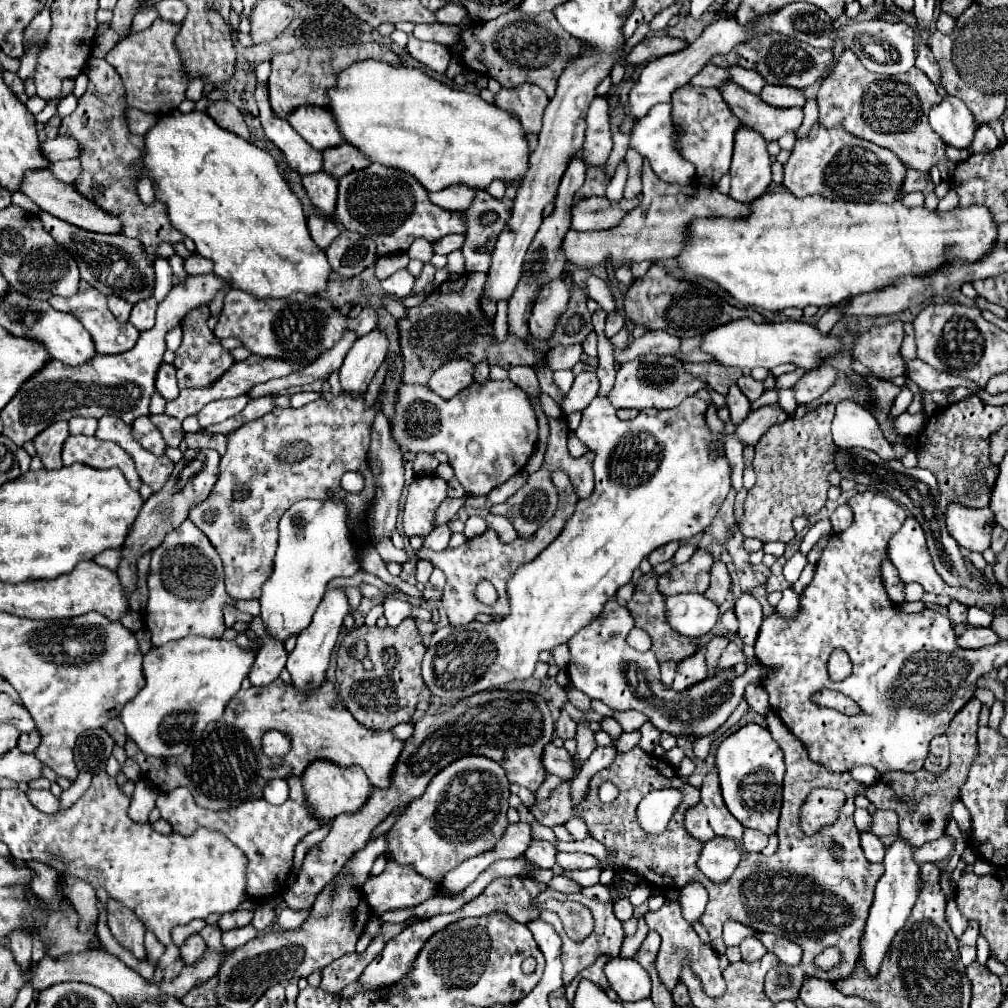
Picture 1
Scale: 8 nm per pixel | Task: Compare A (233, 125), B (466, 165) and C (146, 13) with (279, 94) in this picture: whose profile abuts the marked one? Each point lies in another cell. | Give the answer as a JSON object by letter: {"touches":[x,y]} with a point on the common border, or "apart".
{"A":"apart","B":{"touches":[352,64]},"C":"apart"}

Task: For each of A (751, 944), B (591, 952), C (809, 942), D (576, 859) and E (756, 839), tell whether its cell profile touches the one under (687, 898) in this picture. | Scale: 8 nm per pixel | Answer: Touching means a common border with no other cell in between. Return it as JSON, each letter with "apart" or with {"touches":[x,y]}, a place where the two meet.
{"A":"apart","B":"apart","C":{"touches":[706,903]},"D":"apart","E":"apart"}

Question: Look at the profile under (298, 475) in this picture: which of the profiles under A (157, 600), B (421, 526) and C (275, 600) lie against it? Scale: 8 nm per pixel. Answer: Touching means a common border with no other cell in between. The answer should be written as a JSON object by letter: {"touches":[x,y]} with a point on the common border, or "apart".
{"A":{"touches":[221,563]},"B":"apart","C":{"touches":[277,536]}}

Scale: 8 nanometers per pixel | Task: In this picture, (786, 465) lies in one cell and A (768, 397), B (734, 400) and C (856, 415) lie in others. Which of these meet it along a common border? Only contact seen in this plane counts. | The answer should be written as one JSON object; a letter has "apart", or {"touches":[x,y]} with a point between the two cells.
{"A":"apart","B":"apart","C":{"touches":[831,427]}}

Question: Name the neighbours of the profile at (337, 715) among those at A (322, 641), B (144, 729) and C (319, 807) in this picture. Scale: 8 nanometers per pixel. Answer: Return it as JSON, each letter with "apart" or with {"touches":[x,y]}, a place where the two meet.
{"A":{"touches":[306,691]},"B":{"touches":[155,756]},"C":{"touches":[341,767]}}

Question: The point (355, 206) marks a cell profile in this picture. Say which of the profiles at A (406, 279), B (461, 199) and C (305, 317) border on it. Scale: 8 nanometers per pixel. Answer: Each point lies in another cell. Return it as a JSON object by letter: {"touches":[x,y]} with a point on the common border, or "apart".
{"A":"apart","B":{"touches":[441,206]},"C":"apart"}

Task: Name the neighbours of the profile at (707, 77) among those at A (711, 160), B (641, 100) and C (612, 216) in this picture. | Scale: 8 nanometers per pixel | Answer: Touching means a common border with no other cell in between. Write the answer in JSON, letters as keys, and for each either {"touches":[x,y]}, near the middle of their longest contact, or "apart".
{"A":{"touches":[703,86]},"B":{"touches":[697,72]},"C":"apart"}

